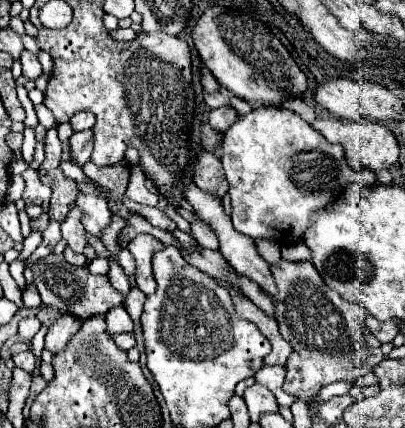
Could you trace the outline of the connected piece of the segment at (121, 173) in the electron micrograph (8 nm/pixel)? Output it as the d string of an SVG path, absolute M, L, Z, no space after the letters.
M88 161L84 167L84 173L98 183L100 187L104 187L108 192L108 205L113 214L120 215L128 225L130 213L128 209L124 209L122 205L122 197L128 185L128 177L130 177L130 167L126 163L118 163L118 165L108 165L108 167L98 167L92 161Z

